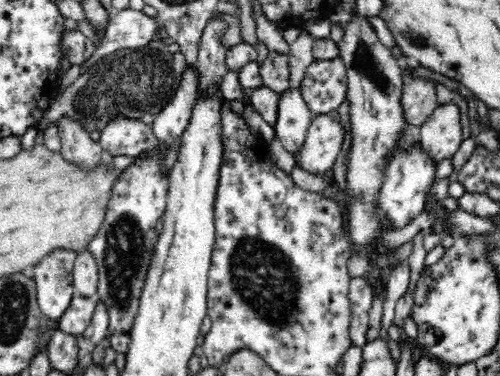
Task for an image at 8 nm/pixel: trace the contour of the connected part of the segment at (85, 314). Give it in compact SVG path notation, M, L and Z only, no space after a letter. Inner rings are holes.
M75 294L58 321L57 328L64 333L78 337L90 325L95 307L95 299Z

